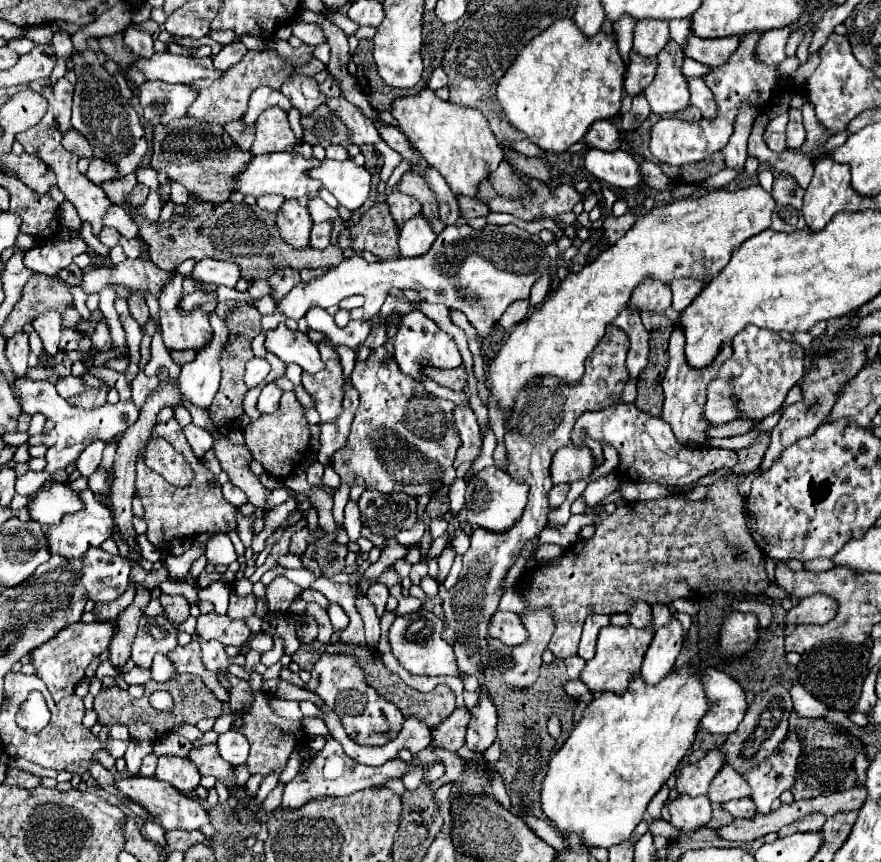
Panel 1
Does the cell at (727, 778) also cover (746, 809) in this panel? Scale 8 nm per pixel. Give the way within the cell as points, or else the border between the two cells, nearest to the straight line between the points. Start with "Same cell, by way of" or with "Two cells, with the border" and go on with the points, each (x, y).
Two cells, with the border (723, 805), (725, 802), (728, 801), (751, 798)

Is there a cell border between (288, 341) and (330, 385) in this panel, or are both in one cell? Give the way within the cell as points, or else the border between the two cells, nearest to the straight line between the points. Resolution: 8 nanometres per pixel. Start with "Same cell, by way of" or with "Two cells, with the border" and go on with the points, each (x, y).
Two cells, with the border (303, 373), (313, 375), (318, 374), (321, 370), (325, 369), (325, 362), (322, 361), (317, 344)

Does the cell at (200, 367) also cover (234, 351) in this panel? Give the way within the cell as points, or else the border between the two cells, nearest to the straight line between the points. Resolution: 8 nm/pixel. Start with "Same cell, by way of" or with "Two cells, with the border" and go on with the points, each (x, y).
Two cells, with the border (207, 410), (212, 405), (219, 389), (221, 352), (223, 352), (228, 338), (228, 326), (225, 324), (225, 318), (221, 318), (214, 312)

